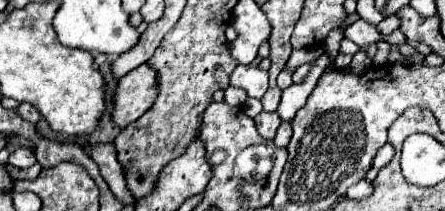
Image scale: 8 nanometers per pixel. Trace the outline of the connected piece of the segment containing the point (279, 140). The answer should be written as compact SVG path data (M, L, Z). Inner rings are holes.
M288 120L288 122L280 124L280 128L278 128L276 136L274 136L274 144L276 146L286 146L288 140L290 140L290 136L292 136L292 122Z

